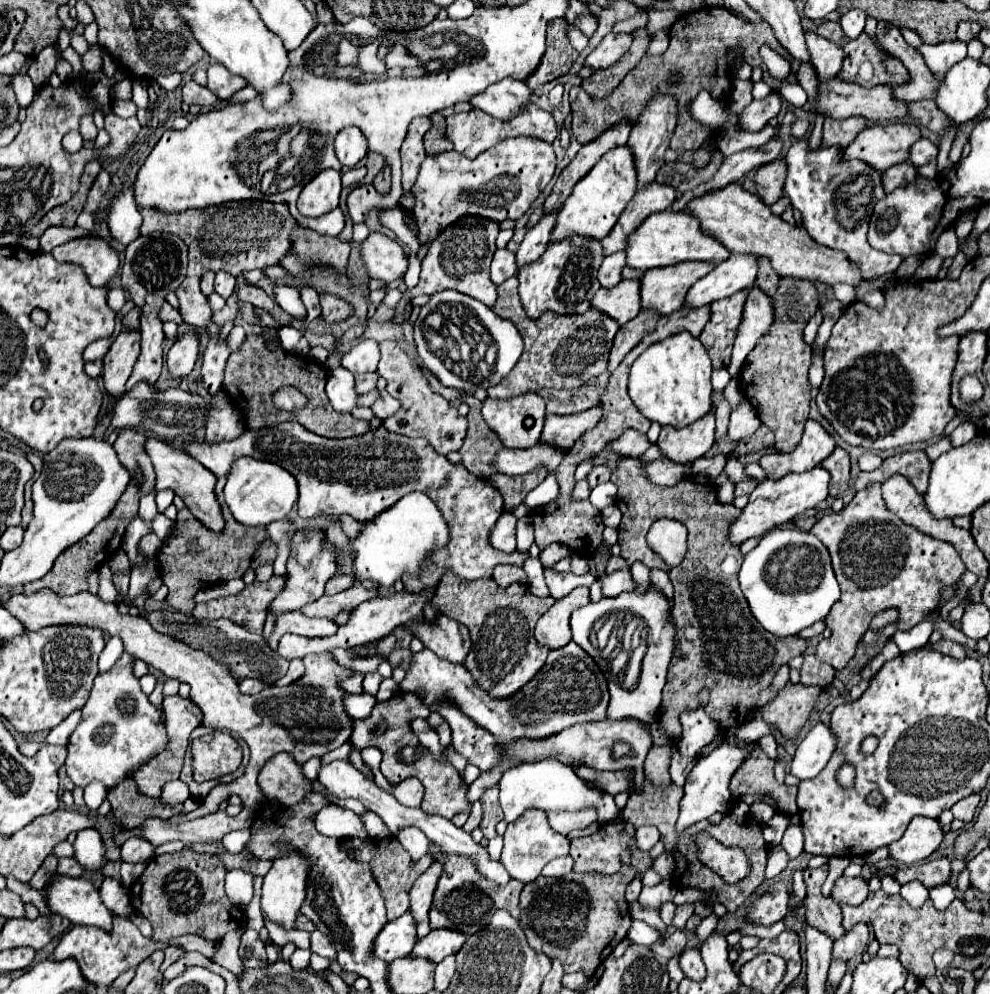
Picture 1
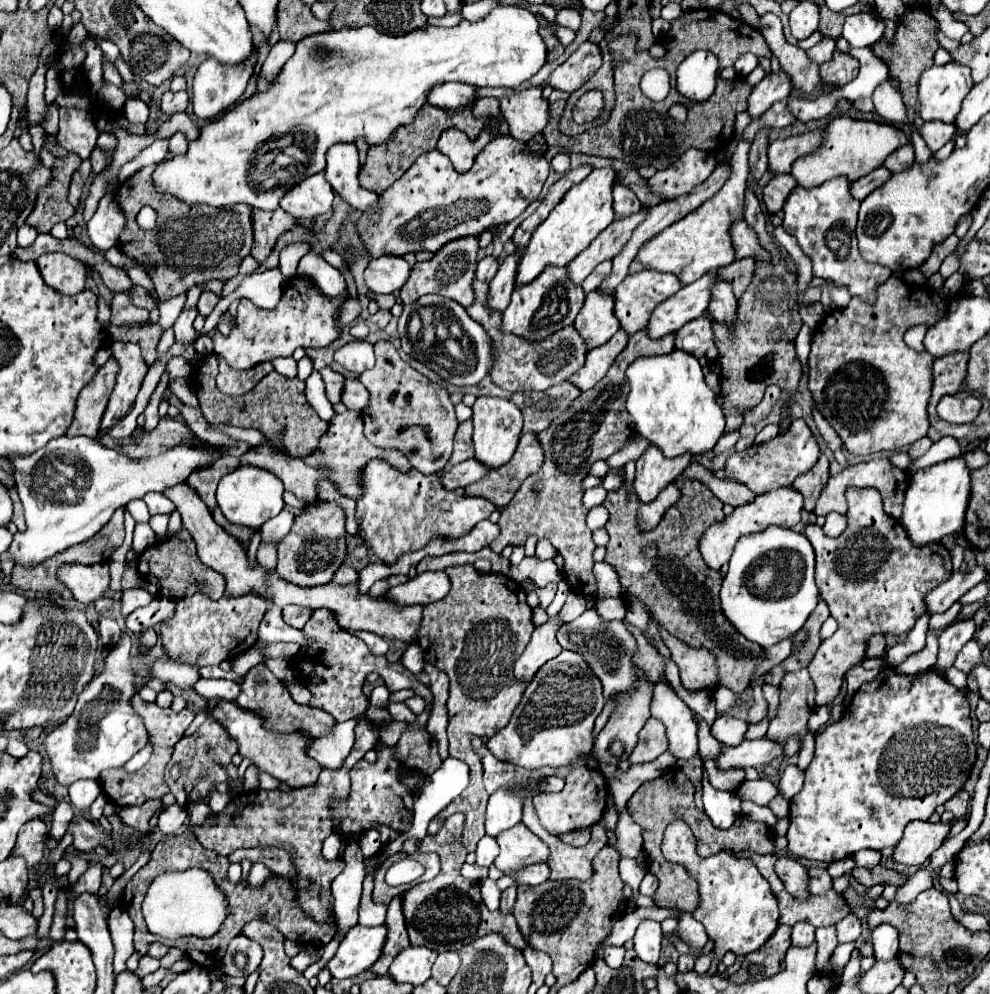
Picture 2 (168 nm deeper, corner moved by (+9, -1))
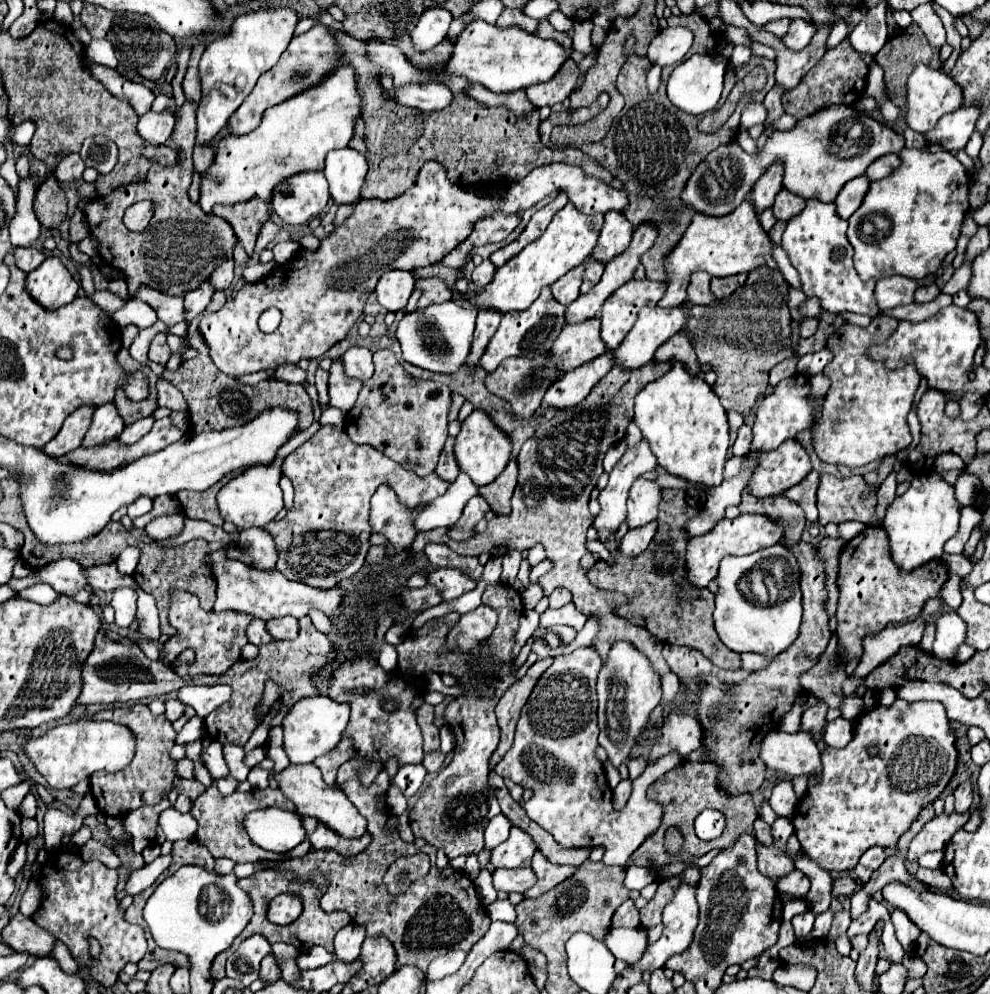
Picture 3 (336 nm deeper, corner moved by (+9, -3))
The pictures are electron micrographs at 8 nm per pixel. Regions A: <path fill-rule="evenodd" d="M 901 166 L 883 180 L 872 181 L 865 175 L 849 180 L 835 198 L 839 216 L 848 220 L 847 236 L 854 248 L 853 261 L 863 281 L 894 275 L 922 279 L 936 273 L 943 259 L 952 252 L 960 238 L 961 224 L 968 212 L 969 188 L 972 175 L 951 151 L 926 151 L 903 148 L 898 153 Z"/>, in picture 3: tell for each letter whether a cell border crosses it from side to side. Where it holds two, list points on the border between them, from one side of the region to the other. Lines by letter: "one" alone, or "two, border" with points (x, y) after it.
A: two, border (872, 181), (868, 185), (862, 201), (848, 219)

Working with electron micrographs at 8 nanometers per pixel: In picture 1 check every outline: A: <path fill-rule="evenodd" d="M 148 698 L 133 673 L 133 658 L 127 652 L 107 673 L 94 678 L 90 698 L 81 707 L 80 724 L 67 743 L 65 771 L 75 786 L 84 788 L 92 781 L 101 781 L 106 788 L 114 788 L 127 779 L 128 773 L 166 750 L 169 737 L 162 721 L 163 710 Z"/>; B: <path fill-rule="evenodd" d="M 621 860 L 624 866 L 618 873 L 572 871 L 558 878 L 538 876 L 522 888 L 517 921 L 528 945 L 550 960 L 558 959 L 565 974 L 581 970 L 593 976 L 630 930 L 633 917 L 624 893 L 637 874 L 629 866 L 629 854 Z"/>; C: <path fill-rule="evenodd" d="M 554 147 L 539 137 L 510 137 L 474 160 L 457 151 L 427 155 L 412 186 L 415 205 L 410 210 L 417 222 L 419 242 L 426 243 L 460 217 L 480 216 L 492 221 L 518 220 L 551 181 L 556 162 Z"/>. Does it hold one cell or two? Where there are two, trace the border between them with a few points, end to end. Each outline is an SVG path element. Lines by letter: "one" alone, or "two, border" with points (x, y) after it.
A: one
B: one
C: one

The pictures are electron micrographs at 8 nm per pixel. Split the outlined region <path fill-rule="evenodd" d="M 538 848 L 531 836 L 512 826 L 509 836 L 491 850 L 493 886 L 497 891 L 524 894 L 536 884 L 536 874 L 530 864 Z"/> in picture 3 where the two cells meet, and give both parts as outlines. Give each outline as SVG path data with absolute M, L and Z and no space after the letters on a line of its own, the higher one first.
M512 826L506 840L491 850L490 864L493 869L530 867L537 850L534 840L527 832Z
M530 867L493 869L493 886L497 891L524 894L536 884L536 874Z

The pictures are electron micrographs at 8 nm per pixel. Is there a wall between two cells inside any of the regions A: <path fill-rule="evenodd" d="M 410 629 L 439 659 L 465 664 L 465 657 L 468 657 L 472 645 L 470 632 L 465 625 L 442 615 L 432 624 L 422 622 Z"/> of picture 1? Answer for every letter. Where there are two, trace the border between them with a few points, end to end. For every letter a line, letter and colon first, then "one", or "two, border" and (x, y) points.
A: one

